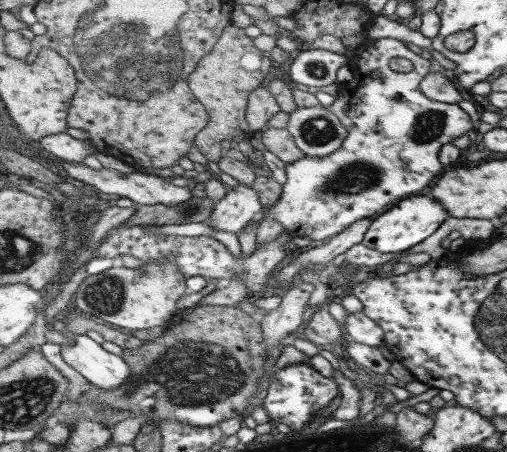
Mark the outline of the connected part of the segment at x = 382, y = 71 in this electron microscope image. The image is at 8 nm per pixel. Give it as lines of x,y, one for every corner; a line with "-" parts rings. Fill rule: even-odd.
379,38
376,40
367,40
363,45
356,47
352,50
353,56
351,57
351,61
349,61
348,67
349,71
352,73
352,78
345,84
347,89
343,89
341,91
341,95
337,96
335,101
328,107
328,109
339,117
339,120
343,122
343,127
346,128
346,137
343,139
343,145
331,153
331,155
325,157
313,157
313,156
305,156
303,159
296,161
292,164
287,164
287,175
288,179
285,181
285,185
283,185
281,194
281,198
273,204
273,206
269,206
269,208
265,208
262,210
257,217
253,218
251,222
249,222
249,227
251,225
255,225
256,229
261,224
263,219
277,219
283,224
283,227
289,229
289,231
293,231
296,237
308,238
309,240
324,240
327,237
334,238
337,234
341,234
343,230
346,229
347,226
350,226
351,223
357,222
358,219
363,219
363,217
369,217
369,215
375,215
375,213
379,213
385,205
389,205
389,203
393,204
393,201
399,201
399,199
403,199
405,195
409,196
409,193
415,193
415,191
424,192
433,182
433,180
441,173
441,162
439,162
438,151
441,146
445,144
451,144
451,141
455,139
455,137
459,137
463,134
472,135
472,123
467,113
461,110
461,107
457,106
457,104
443,104
440,102
436,102
430,100
429,98
423,96
421,92
419,92
418,83
425,77
430,70
430,61
427,61
421,56
411,52
403,42
398,41
393,38
-
391,58
403,58
407,59
412,63
412,70
408,72
396,72
389,66
389,61

